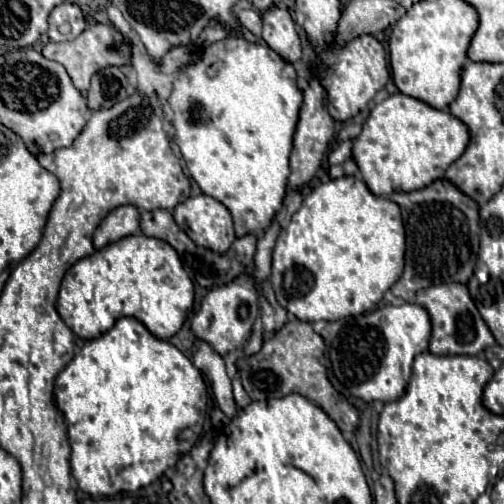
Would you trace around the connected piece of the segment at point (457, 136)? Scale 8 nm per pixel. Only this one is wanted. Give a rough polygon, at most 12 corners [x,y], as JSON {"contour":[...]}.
{"contour":[[398,92],[370,110],[352,158],[372,194],[442,178],[468,128]]}

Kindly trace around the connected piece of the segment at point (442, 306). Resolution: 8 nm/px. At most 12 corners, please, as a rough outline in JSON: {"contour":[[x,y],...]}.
{"contour":[[464,284],[416,292],[436,356],[482,354],[496,340]]}

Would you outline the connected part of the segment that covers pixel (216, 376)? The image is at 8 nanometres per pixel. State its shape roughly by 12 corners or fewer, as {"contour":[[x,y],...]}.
{"contour":[[198,340],[192,364],[208,378],[220,410],[236,406],[224,358]]}

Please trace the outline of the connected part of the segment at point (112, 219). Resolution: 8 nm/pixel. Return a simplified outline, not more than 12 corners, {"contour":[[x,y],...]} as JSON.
{"contour":[[118,206],[94,232],[96,250],[140,232],[140,212]]}

